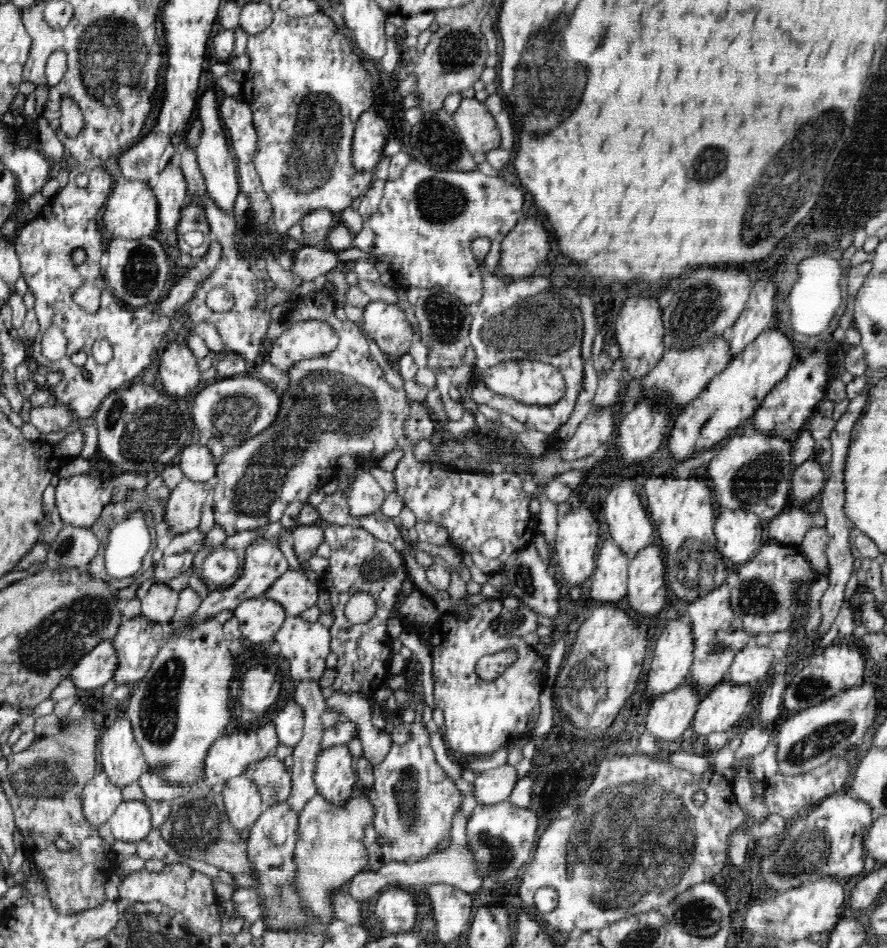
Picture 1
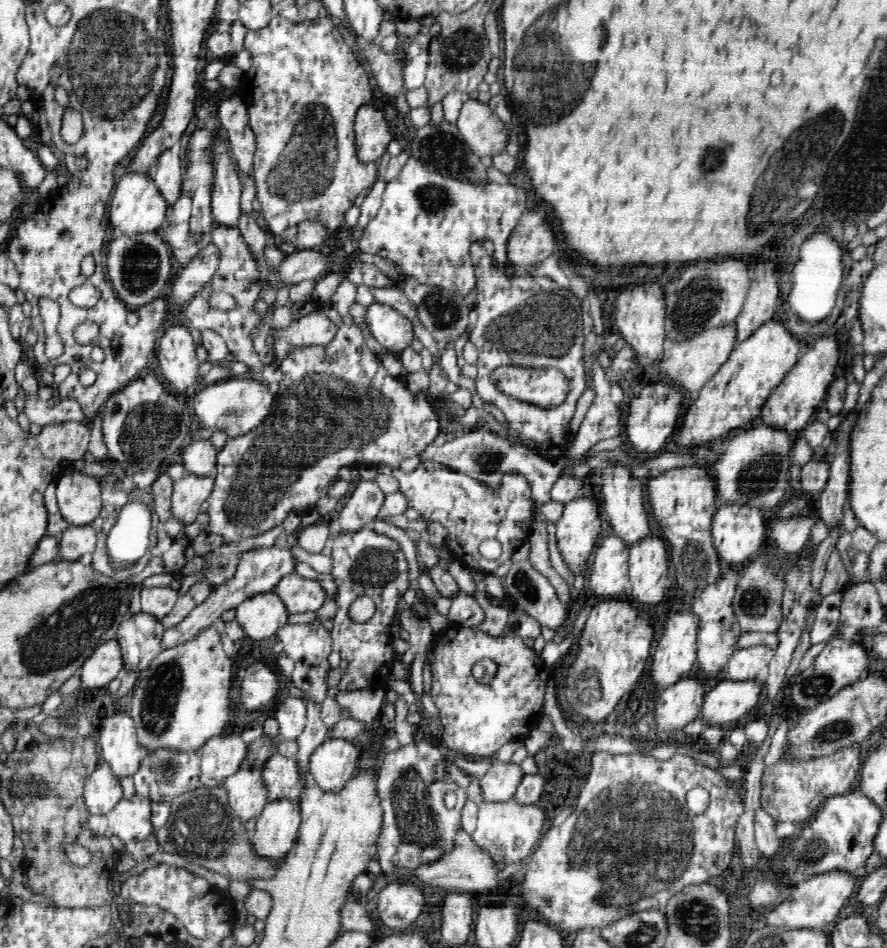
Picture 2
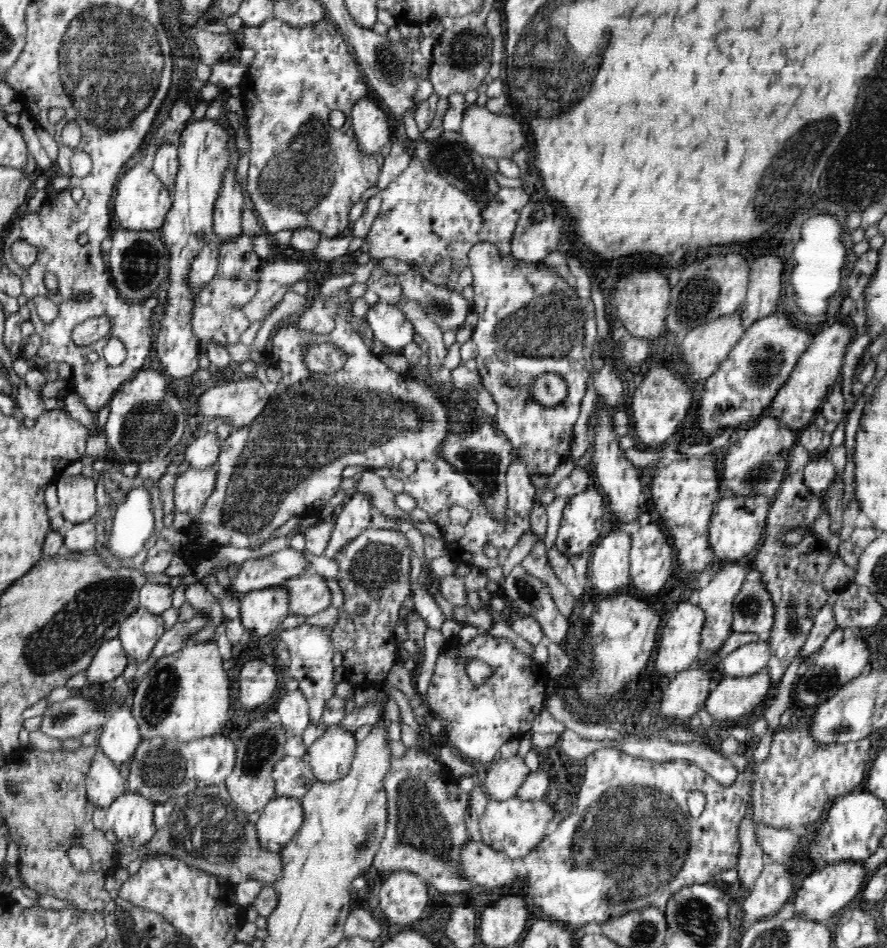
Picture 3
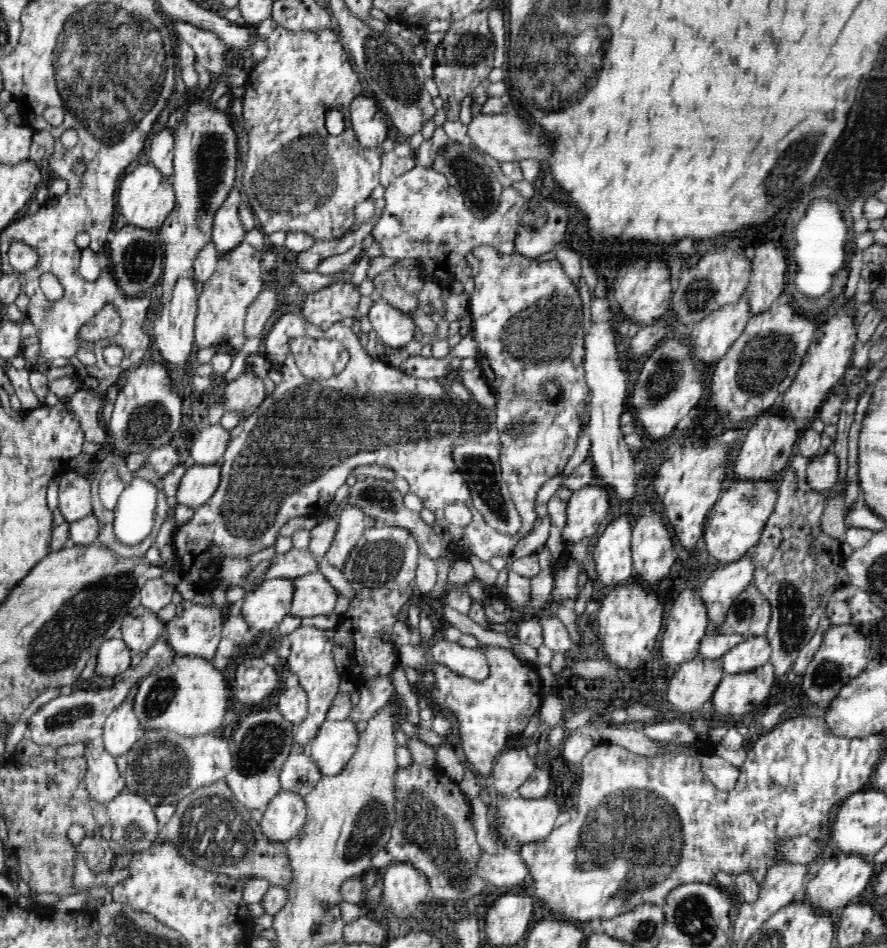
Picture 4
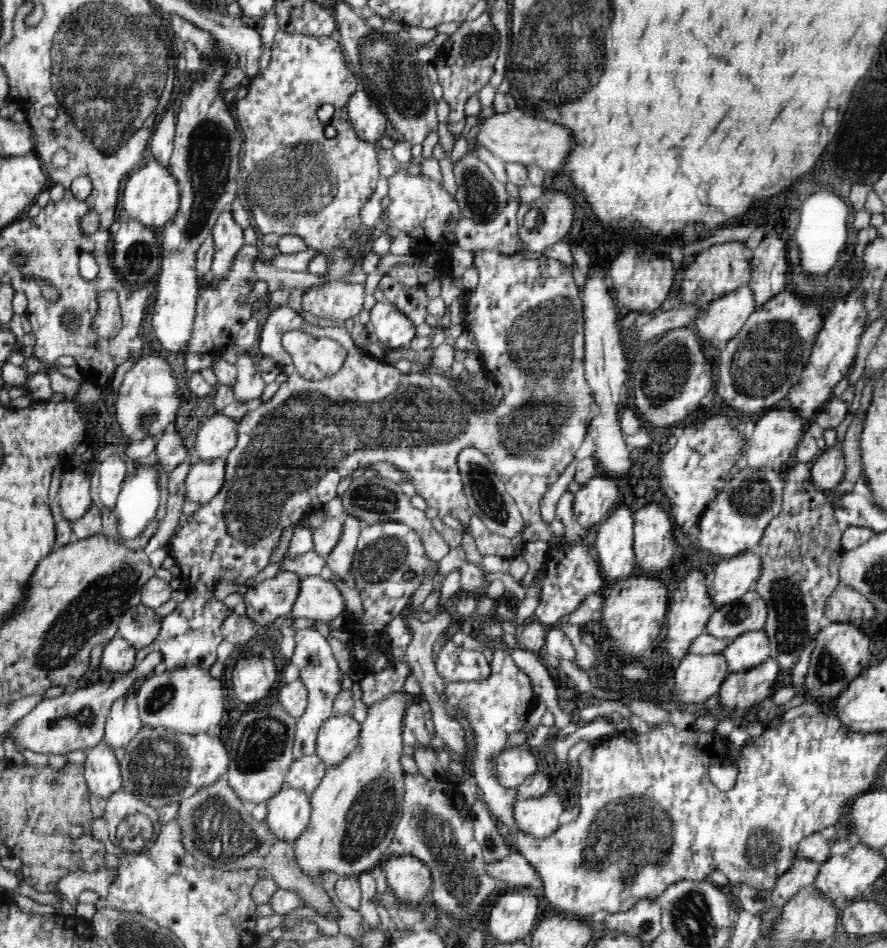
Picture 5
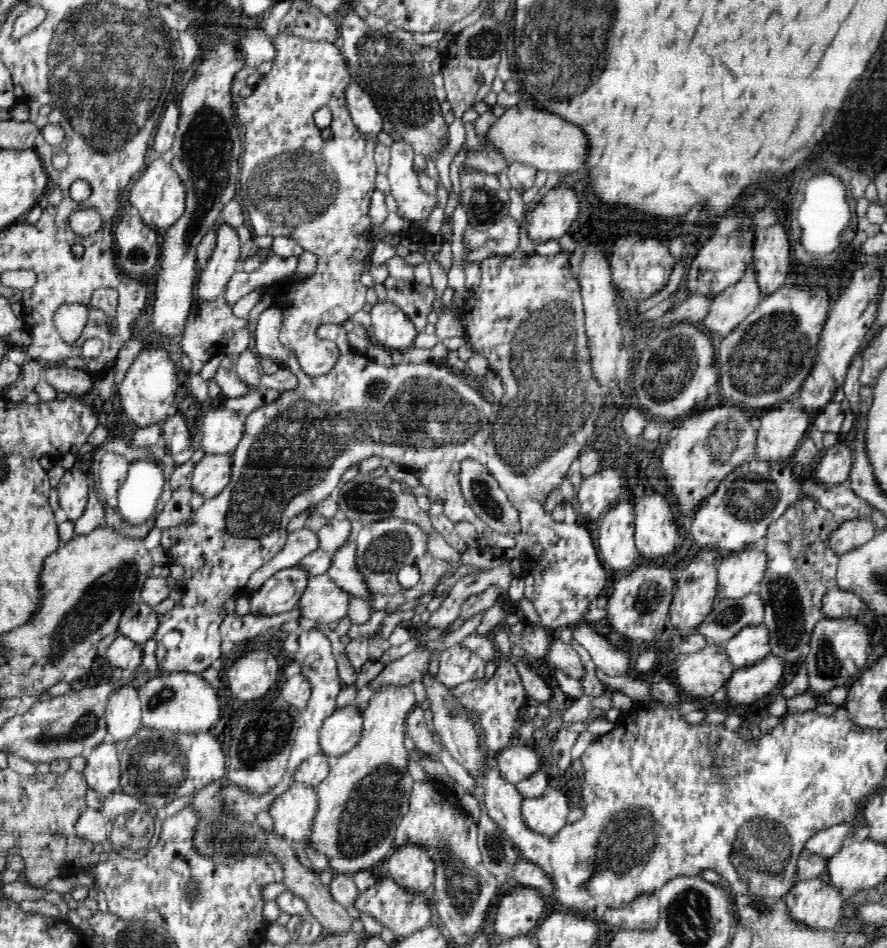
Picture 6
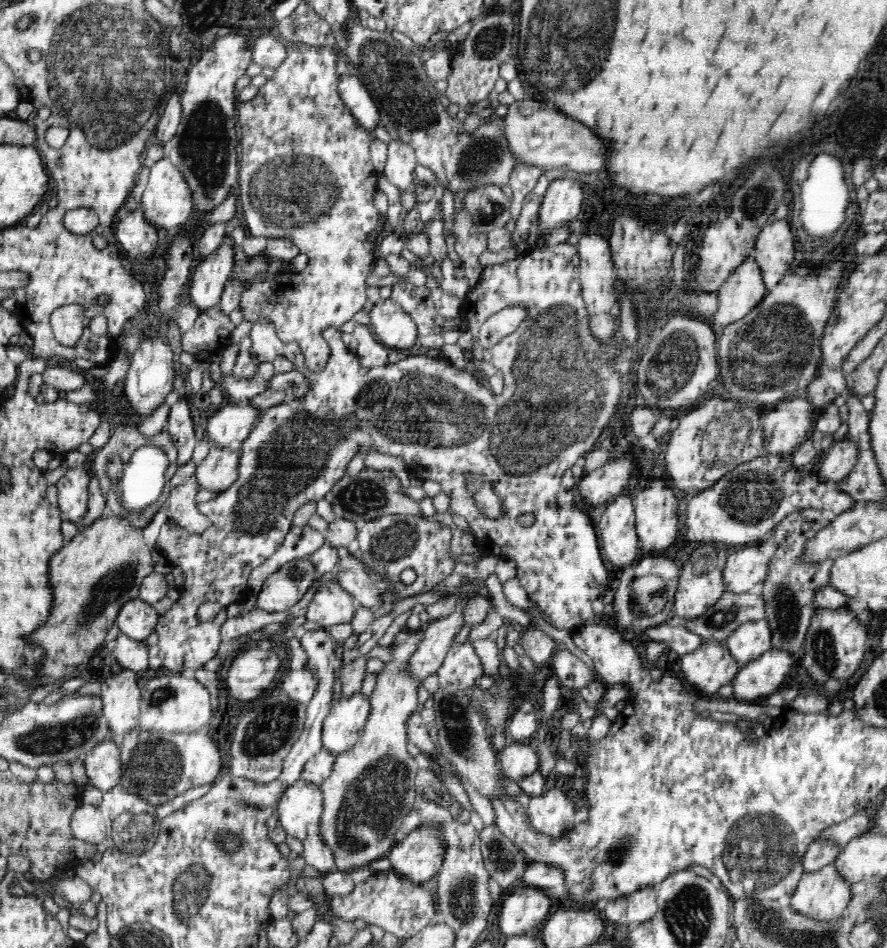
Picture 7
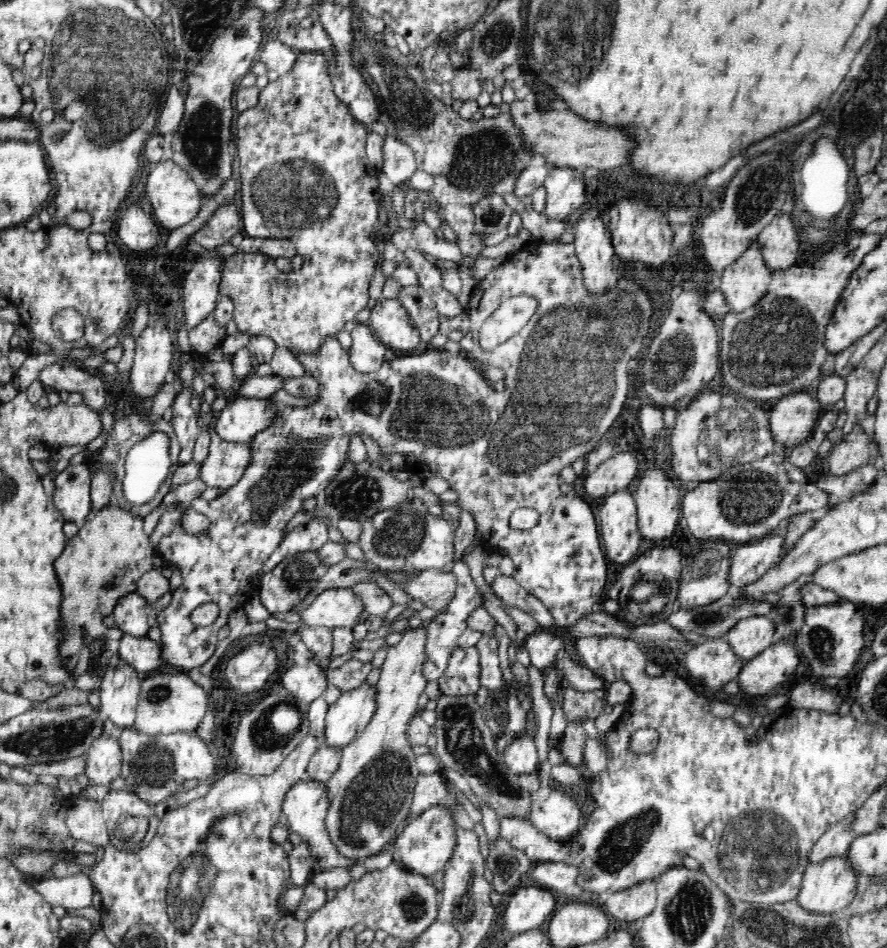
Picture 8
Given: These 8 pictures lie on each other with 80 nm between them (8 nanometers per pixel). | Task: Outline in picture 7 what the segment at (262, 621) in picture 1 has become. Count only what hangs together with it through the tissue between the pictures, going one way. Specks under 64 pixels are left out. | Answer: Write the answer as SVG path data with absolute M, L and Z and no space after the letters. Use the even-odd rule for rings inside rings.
M308 558L290 560L263 582L256 607L269 613L284 614L294 604L300 602L315 584L318 578L316 570Z

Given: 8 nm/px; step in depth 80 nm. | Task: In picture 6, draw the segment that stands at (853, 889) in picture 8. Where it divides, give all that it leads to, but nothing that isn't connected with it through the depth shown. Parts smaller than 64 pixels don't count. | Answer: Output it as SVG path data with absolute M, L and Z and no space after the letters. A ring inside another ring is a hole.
M821 876L798 881L784 899L789 918L812 930L832 929L842 917L842 892L823 884Z

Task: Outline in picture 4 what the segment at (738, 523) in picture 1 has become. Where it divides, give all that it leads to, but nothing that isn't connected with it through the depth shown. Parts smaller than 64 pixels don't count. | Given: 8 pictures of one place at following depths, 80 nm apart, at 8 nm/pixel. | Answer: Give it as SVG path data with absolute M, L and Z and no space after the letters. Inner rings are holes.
M736 481L726 485L719 500L708 512L707 525L704 528L704 545L706 550L719 562L734 562L744 555L752 553L771 516L778 498L778 481Z

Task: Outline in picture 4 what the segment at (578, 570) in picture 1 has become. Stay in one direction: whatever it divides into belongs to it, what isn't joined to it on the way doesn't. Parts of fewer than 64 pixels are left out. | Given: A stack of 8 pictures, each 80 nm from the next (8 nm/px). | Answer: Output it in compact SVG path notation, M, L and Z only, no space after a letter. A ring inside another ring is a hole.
M597 480L588 486L575 490L567 502L567 524L562 529L563 544L572 545L578 543L579 540L592 537L598 533L599 525L606 518L606 510L610 508L610 494L604 484Z

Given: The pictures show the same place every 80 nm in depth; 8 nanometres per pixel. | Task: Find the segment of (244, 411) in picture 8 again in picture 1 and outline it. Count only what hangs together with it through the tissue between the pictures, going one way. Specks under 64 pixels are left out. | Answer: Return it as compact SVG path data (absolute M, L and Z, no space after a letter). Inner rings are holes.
M193 444L181 450L178 466L183 472L183 478L192 481L208 482L216 476L217 464L207 444Z

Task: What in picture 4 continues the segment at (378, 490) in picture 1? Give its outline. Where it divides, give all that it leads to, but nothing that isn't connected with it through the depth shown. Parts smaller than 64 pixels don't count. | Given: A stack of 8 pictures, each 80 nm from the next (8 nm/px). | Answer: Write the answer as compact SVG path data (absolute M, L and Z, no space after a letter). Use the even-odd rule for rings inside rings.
M348 504L345 509L339 510L335 517L339 522L336 537L325 554L328 563L338 567L340 571L345 568L346 559L349 558L350 552L356 547L356 544L366 528L364 526L364 513L357 507Z

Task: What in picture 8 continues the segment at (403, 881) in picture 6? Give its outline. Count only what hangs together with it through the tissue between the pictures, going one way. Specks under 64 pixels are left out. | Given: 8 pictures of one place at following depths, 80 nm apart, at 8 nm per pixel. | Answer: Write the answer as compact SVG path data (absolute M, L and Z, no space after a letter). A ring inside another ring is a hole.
M432 806L399 831L392 848L392 860L416 876L438 878L453 854L453 828L457 827L449 808Z

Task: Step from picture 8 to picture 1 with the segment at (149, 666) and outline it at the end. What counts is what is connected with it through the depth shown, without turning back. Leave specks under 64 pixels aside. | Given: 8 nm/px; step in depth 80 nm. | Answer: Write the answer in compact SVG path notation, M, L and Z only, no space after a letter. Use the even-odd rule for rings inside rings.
M104 640L94 646L89 654L86 654L80 662L74 664L68 672L68 677L76 688L91 690L104 686L108 680L112 680L117 670L117 655L113 641Z

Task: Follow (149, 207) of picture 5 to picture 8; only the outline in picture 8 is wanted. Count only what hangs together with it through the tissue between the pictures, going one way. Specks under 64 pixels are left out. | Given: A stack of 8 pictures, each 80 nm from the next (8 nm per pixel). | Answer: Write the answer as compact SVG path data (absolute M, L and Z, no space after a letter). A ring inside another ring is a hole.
M172 159L159 162L151 168L146 184L146 194L150 198L150 204L154 208L154 218L158 224L170 230L184 226L188 221L196 216L198 210L202 208L203 198L198 189L193 185L192 178L185 173Z

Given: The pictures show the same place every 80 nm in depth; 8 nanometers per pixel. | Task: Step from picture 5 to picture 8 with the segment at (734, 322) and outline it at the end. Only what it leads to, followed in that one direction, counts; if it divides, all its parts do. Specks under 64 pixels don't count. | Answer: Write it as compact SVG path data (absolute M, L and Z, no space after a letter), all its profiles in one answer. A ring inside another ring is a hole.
M757 242L723 272L719 290L732 312L748 311L768 292L771 274L761 260Z

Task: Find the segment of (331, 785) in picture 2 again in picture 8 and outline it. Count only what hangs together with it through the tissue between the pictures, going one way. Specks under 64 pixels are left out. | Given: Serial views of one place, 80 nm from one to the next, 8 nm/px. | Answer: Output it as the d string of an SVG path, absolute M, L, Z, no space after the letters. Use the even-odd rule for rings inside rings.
M364 681L357 689L342 693L328 707L325 740L330 747L341 750L358 738L376 710L376 685Z

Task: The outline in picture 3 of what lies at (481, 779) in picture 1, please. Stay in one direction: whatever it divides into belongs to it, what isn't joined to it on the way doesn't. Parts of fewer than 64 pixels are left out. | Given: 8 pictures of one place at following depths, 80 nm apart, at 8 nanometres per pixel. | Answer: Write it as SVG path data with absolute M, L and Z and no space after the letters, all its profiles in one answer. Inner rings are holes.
M499 756L487 770L483 787L488 790L488 798L505 801L517 796L520 785L530 770L521 757L514 756L507 760Z

